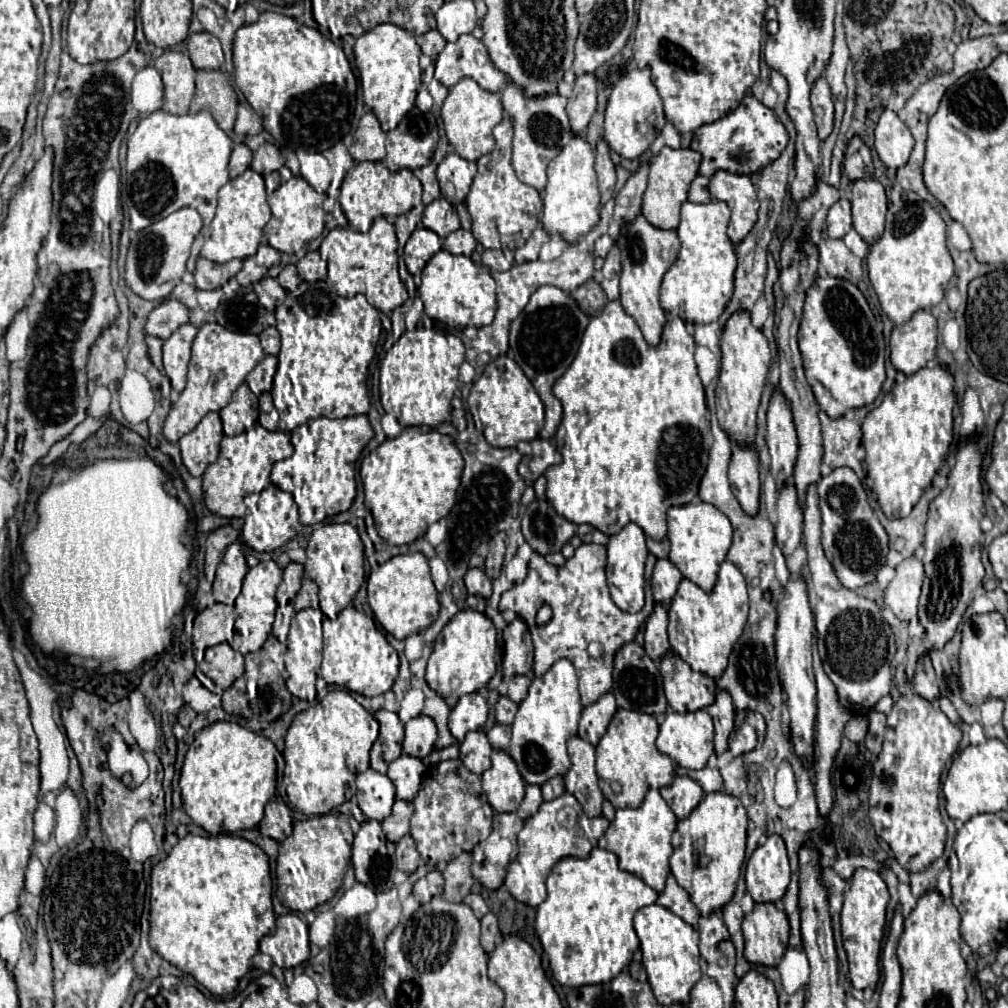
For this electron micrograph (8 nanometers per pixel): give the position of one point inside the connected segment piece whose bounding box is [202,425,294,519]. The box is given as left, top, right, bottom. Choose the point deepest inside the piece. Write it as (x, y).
(245, 462)

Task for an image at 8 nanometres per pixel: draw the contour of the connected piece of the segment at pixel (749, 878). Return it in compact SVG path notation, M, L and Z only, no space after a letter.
M770 835L754 849L746 863L746 891L756 903L778 901L790 883L786 845L780 835Z

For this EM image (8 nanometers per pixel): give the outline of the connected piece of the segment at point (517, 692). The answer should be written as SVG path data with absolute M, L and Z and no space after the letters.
M526 675L510 677L510 679L506 679L506 685L508 685L508 697L514 703L520 703L526 697L526 691L528 691L528 685L530 685L530 677L526 677Z

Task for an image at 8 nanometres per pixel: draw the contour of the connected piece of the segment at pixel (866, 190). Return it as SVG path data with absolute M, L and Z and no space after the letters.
M868 177L852 183L852 225L864 241L874 243L884 231L886 193L880 181Z

